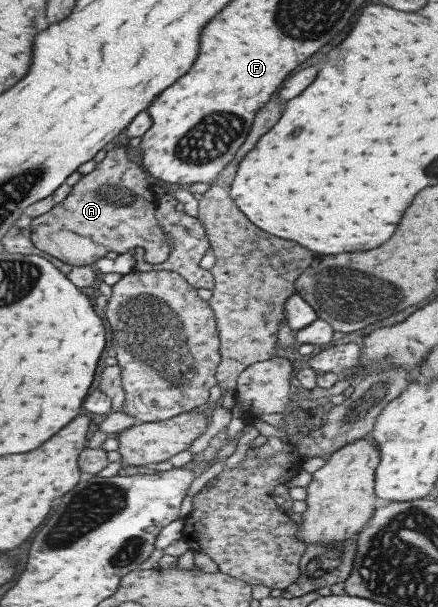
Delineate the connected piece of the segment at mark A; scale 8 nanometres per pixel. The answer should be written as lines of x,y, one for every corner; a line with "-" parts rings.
123,145
109,147
105,157
96,164
94,169
82,175
64,199
52,206
47,213
32,219
29,225
29,236
32,245
45,255
59,259
73,266
90,266
92,262
104,257
108,252
124,254
133,248
143,250
143,259
148,264
163,263
173,245
166,240
166,234
158,226
156,220
157,198
153,194
152,179
144,174
144,166
127,159

